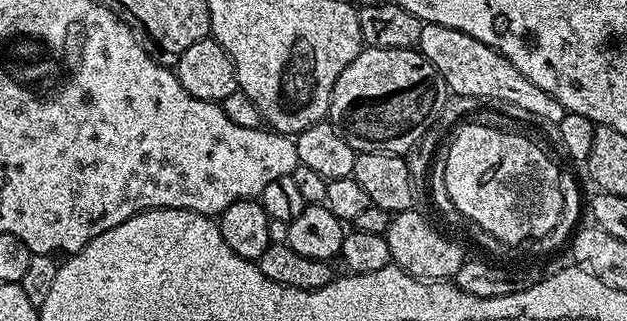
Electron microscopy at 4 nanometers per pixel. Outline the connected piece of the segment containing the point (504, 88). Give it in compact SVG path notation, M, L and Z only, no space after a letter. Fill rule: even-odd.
M423 24L416 48L428 59L428 63L432 63L432 67L436 67L441 84L450 93L479 99L487 97L490 101L507 101L508 104L547 121L550 127L557 127L567 113L560 102L548 95L548 91L540 91L540 87L536 87L536 83L528 79L528 75L523 75L517 67L512 67L512 63L508 63L508 59L504 59L500 51L488 47L488 43L480 43L480 39L472 39L472 35L464 31Z

